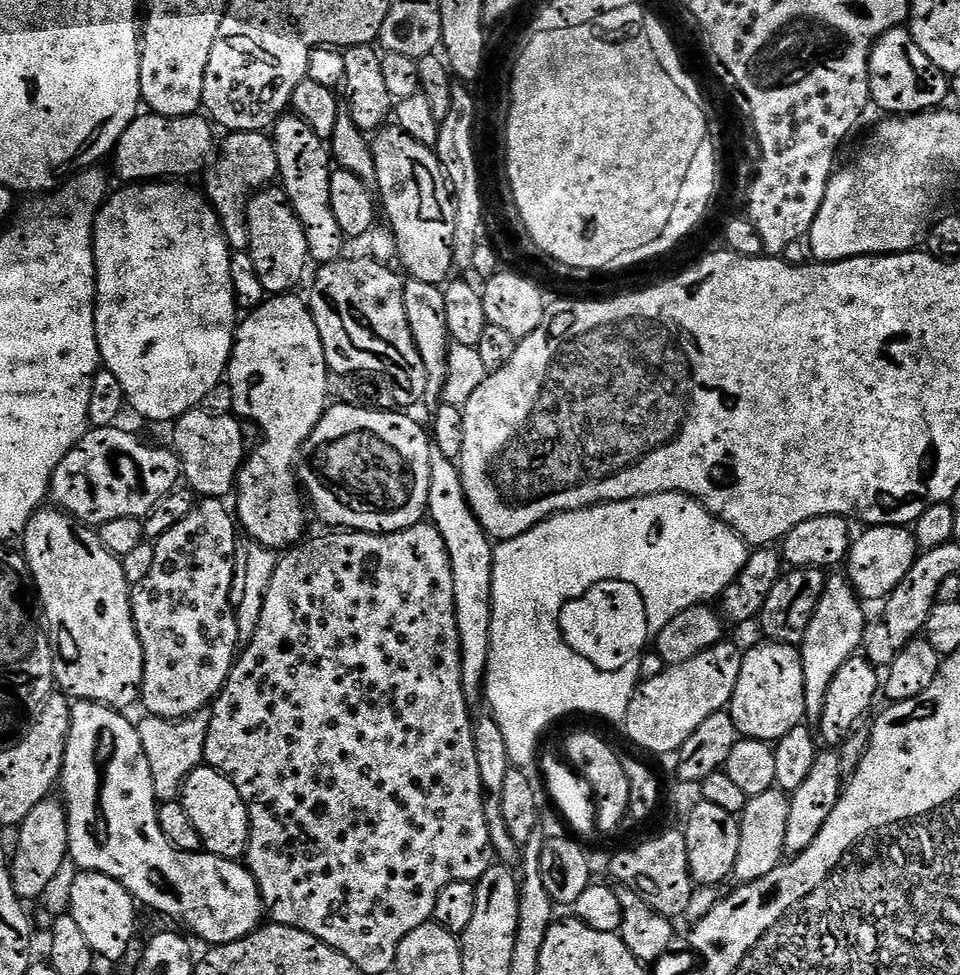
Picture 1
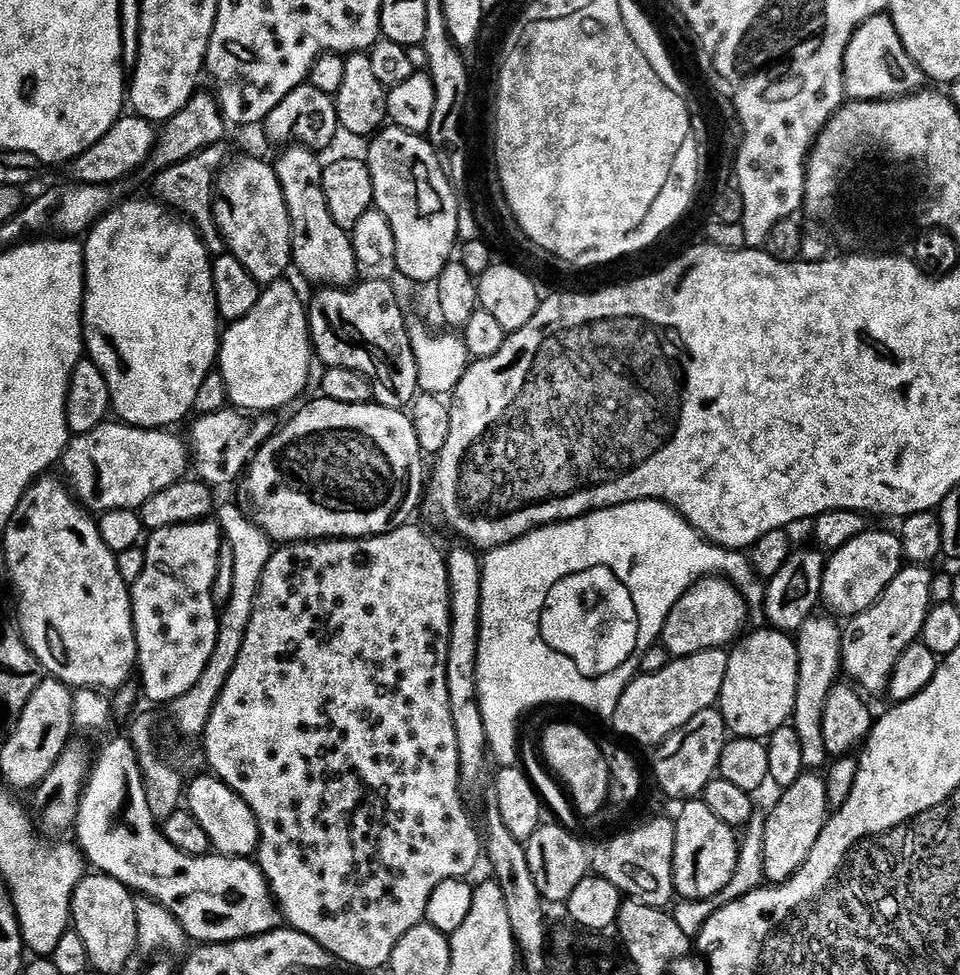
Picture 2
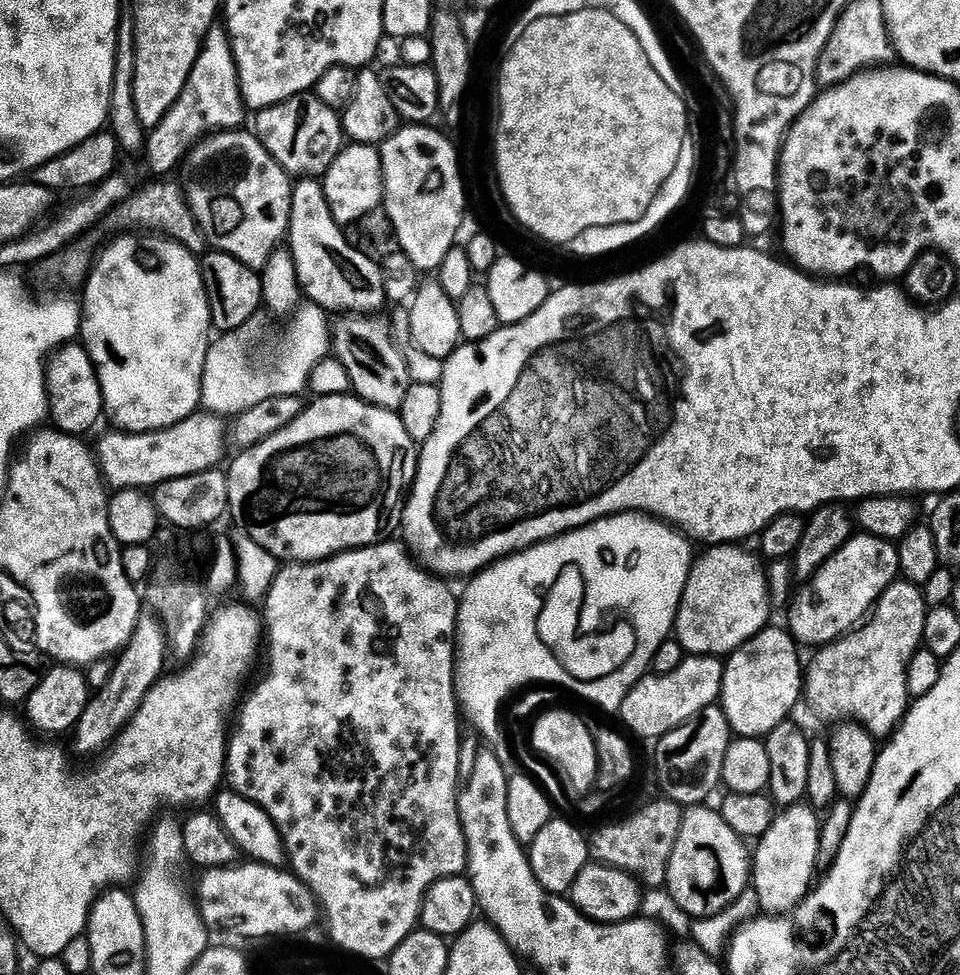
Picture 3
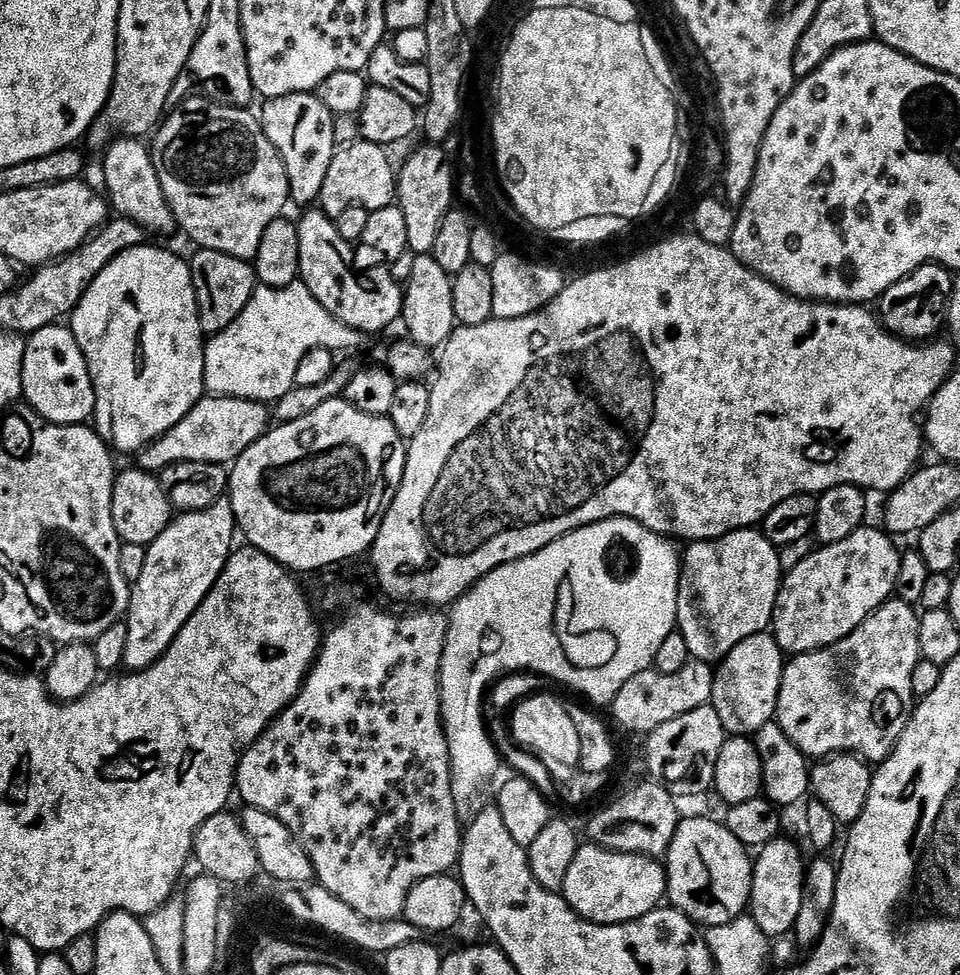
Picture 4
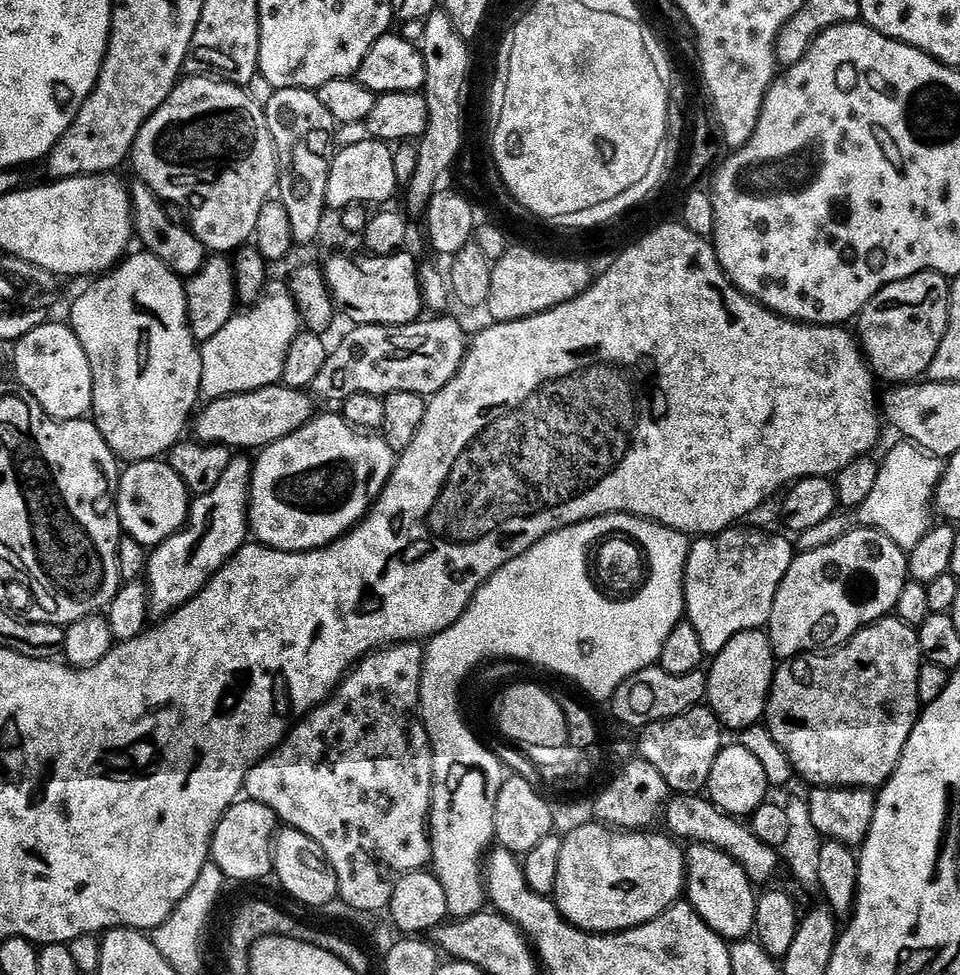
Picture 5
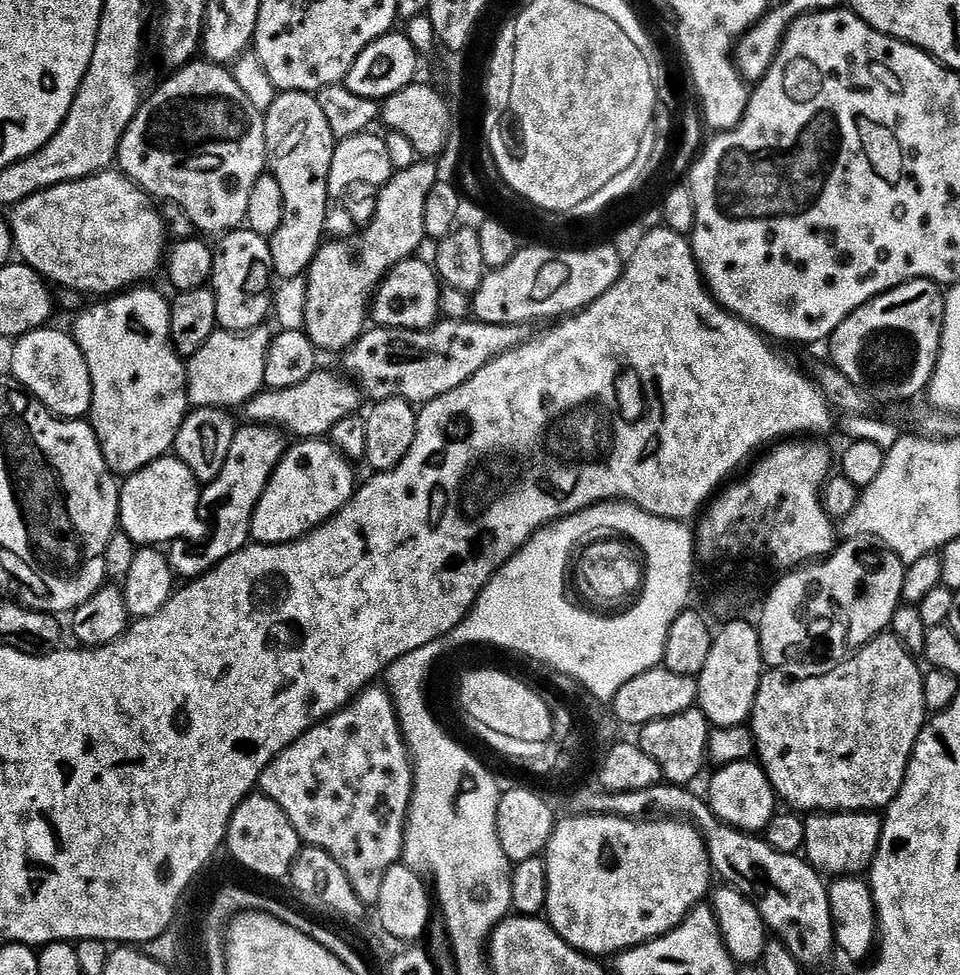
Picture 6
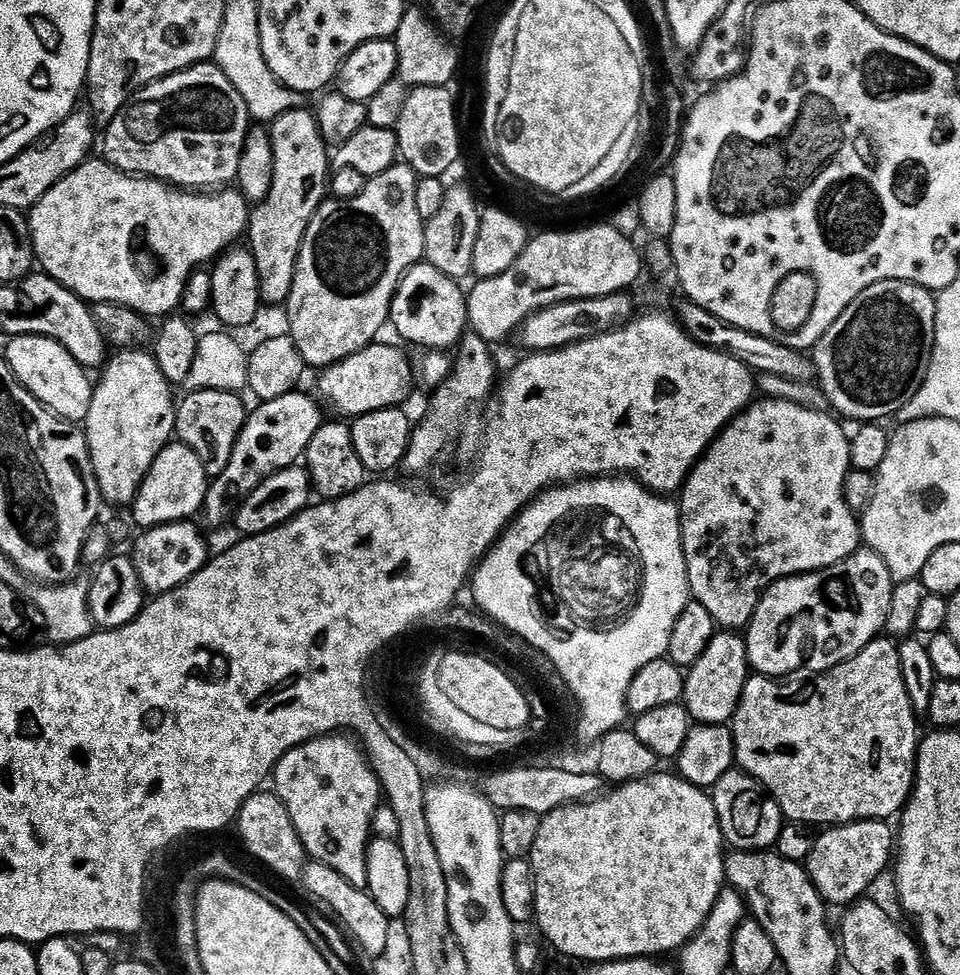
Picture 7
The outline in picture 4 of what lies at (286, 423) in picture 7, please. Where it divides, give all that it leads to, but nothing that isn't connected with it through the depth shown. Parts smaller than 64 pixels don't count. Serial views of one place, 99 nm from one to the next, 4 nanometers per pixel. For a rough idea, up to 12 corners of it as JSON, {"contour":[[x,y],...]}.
{"contour":[[227,499],[177,515],[131,585],[123,667],[142,672],[218,582]]}

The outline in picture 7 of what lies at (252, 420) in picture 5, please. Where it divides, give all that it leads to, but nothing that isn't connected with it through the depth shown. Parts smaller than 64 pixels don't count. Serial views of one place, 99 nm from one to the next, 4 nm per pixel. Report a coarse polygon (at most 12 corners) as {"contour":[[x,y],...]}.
{"contour":[[373,342],[320,376],[344,418],[407,405],[414,364]]}

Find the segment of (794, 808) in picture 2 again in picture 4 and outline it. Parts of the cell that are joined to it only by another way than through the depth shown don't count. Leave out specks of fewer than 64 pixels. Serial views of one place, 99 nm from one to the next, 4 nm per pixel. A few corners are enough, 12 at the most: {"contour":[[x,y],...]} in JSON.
{"contour":[[774,839],[752,865],[750,915],[771,938],[795,929],[806,860]]}

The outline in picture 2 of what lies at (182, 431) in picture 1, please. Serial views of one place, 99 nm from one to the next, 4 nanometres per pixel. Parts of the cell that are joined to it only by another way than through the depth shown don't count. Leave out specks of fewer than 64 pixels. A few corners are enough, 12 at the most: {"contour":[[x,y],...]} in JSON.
{"contour":[[232,406],[192,428],[194,472],[205,484],[247,473],[277,417]]}

